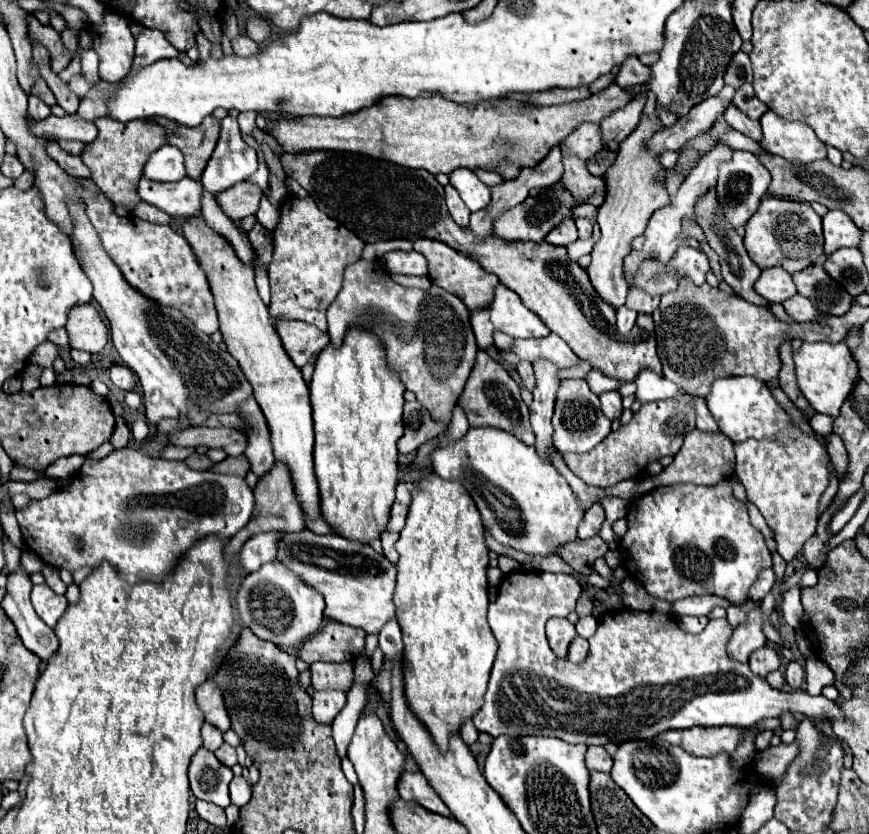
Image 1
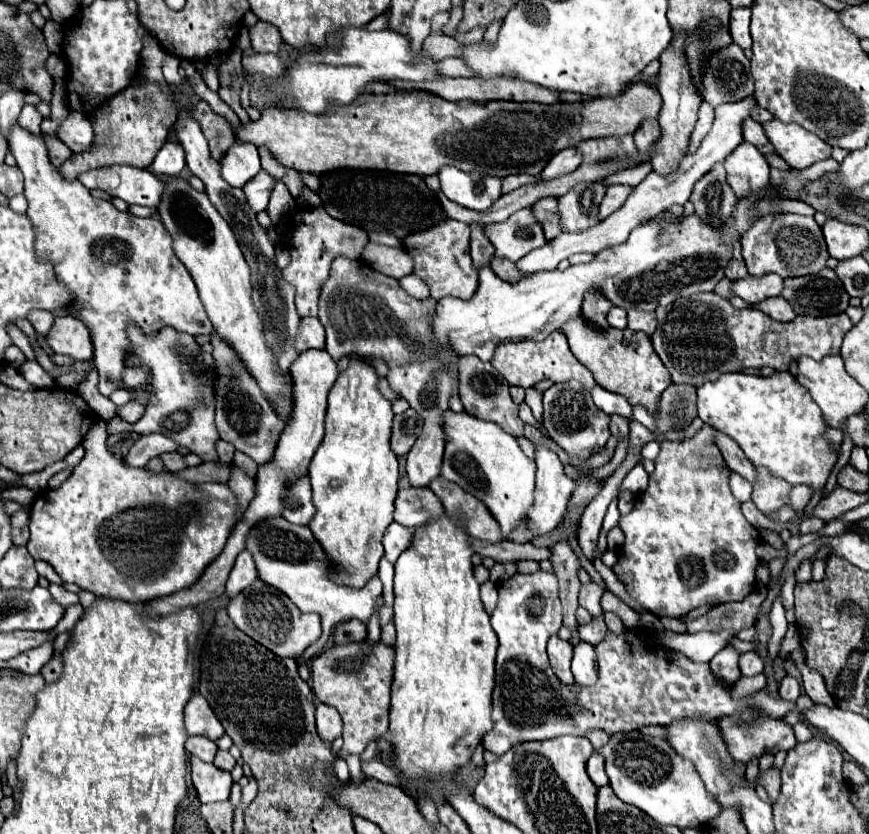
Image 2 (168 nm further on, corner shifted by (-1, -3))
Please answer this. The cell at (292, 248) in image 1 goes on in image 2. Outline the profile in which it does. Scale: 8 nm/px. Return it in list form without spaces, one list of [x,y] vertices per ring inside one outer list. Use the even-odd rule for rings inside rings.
[[[322,206],[320,208],[306,208],[296,212],[294,216],[294,228],[292,236],[288,240],[288,248],[292,254],[290,266],[282,270],[282,276],[296,286],[296,308],[302,318],[306,316],[316,316],[318,314],[318,296],[320,296],[320,286],[328,278],[330,272],[330,262],[336,256],[348,256],[352,260],[358,260],[364,246],[368,244],[368,234],[366,230],[346,224],[342,220],[334,220]]]

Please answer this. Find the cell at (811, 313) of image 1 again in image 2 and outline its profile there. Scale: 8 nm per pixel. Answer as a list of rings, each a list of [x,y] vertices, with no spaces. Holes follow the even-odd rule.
[[[782,296],[770,298],[770,300],[762,300],[762,302],[754,304],[754,308],[758,308],[760,312],[764,312],[766,316],[770,316],[770,318],[774,318],[778,322],[790,322],[790,320],[796,318],[792,306]]]

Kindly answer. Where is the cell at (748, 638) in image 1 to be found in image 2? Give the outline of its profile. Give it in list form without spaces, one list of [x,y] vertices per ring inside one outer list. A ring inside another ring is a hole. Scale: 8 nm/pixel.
[[[724,648],[720,650],[712,660],[710,660],[710,670],[718,680],[724,684],[734,684],[740,678],[740,668],[738,668],[738,652],[734,648]]]

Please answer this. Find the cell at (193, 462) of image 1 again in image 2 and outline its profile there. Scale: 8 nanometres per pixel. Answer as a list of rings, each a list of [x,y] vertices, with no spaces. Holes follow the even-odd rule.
[[[178,452],[162,454],[160,460],[162,460],[162,464],[164,464],[164,470],[168,470],[168,472],[178,472],[178,470],[186,468],[186,466],[184,466],[184,460],[182,460],[182,454],[178,454]]]

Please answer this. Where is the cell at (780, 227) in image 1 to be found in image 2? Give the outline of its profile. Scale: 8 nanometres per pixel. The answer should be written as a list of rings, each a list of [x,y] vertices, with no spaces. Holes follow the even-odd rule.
[[[766,214],[740,238],[740,244],[746,268],[754,276],[770,272],[782,278],[808,276],[820,272],[826,266],[826,260],[830,258],[822,236],[822,228],[816,224],[812,216],[800,216],[800,214]],[[768,220],[772,220],[770,228]]]

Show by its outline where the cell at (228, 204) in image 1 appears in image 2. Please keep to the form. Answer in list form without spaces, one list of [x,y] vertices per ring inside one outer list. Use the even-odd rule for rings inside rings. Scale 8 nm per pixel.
[[[260,170],[260,172],[242,188],[244,194],[246,194],[246,198],[248,198],[250,208],[252,208],[254,212],[266,210],[268,200],[270,200],[270,192],[272,192],[272,188],[274,188],[274,182],[276,182],[276,178],[272,178],[268,172]]]

